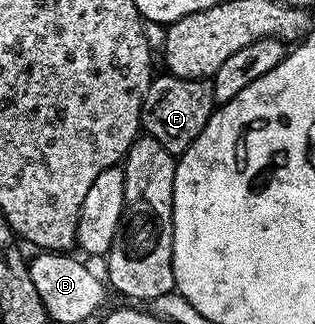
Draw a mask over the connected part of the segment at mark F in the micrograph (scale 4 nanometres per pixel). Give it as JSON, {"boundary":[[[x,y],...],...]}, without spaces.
{"boundary":[[[168,74],[154,75],[149,84],[147,94],[141,107],[141,127],[144,135],[155,138],[163,150],[167,150],[175,158],[183,155],[199,138],[203,126],[211,118],[215,107],[213,86],[209,80],[192,80]]]}

